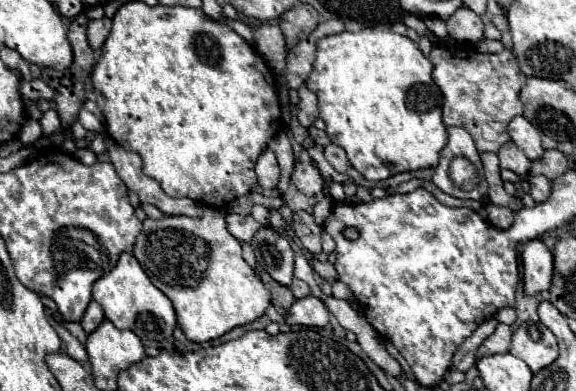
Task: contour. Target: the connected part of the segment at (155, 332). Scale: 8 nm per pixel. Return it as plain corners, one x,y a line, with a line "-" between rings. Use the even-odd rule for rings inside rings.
123,252
119,256
117,266
93,284
93,300
101,304
107,320
111,320
117,328
133,330
143,342
167,342
171,340
173,330
177,326
171,300
159,288
153,286
137,258
129,252

